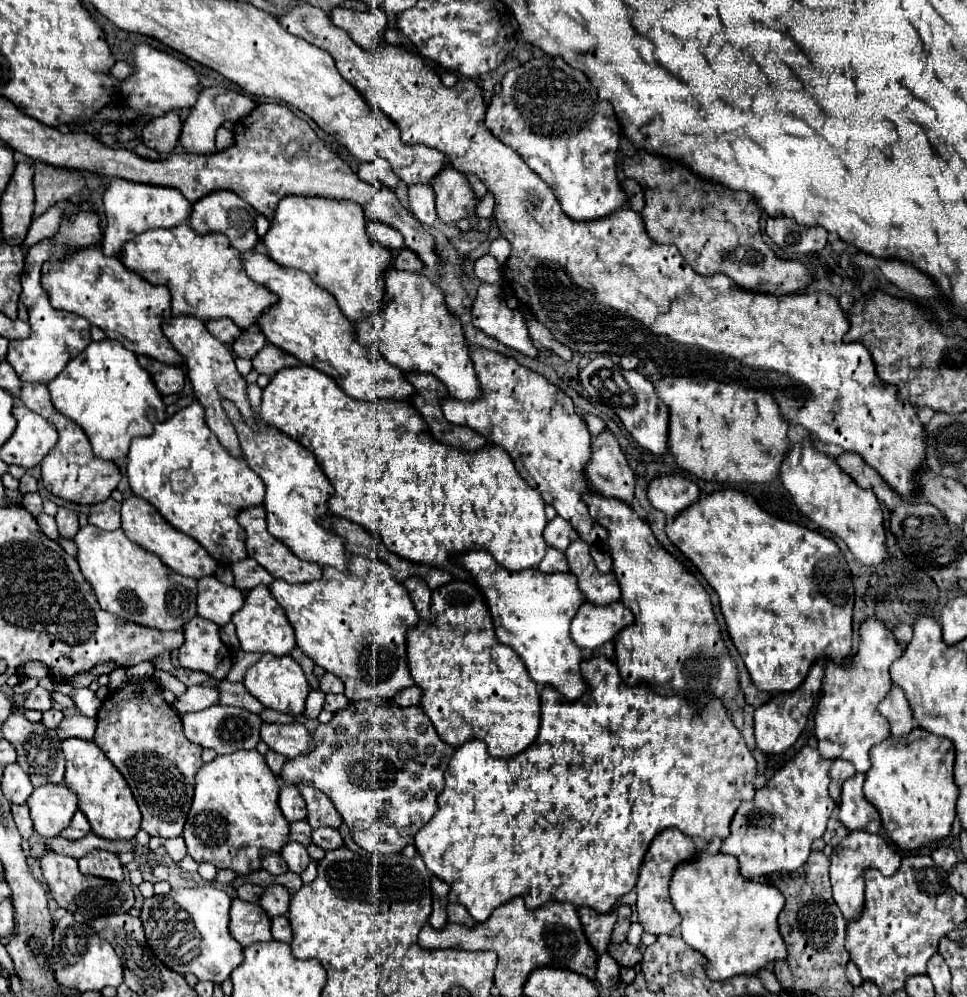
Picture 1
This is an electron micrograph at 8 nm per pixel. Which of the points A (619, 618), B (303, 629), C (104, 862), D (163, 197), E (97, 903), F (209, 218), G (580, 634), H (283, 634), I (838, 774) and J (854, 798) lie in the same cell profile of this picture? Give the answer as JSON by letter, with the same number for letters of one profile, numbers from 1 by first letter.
{"A":1,"B":2,"C":3,"D":4,"E":5,"F":6,"G":1,"H":7,"I":8,"J":9}

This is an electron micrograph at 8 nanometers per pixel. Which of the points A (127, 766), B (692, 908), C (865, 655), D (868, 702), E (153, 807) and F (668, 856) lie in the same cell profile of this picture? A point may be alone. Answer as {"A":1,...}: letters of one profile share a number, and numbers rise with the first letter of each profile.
{"A":1,"B":2,"C":3,"D":3,"E":1,"F":4}

